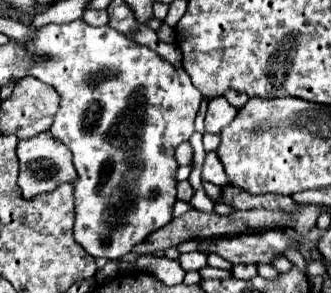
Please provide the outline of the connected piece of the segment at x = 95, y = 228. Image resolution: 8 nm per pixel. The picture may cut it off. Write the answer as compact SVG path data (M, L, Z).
M73 20L69 24L47 24L41 28L35 28L35 36L25 42L25 50L33 56L43 56L43 60L35 60L27 76L33 76L45 84L51 84L57 94L61 96L61 106L55 114L55 122L51 126L51 134L59 138L73 154L73 166L77 170L77 180L73 182L75 188L75 240L91 254L91 256L101 256L101 258L113 258L117 260L119 256L127 256L131 248L139 242L143 242L153 230L159 230L161 226L169 224L173 218L173 204L177 202L177 160L175 160L175 148L181 142L187 142L191 138L193 122L199 112L199 106L203 102L203 94L191 84L189 74L183 68L175 68L167 60L163 60L157 52L153 52L149 46L137 44L135 40L127 38L125 34L113 30L111 26L89 26L85 20Z

